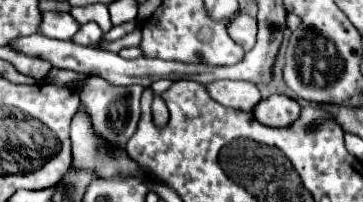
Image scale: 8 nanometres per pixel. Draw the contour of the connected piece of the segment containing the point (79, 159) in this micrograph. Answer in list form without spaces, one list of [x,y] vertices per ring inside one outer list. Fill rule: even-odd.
[[[81,103],[79,105],[79,111],[75,113],[73,117],[73,123],[71,123],[71,143],[73,143],[73,163],[71,167],[73,169],[85,169],[85,171],[91,171],[95,177],[115,177],[115,175],[121,175],[121,177],[137,177],[141,179],[143,183],[151,185],[151,179],[153,179],[153,173],[143,167],[141,163],[137,163],[135,159],[129,157],[129,153],[117,145],[111,145],[109,141],[105,141],[93,127],[93,121],[89,117],[89,111],[87,107]]]

